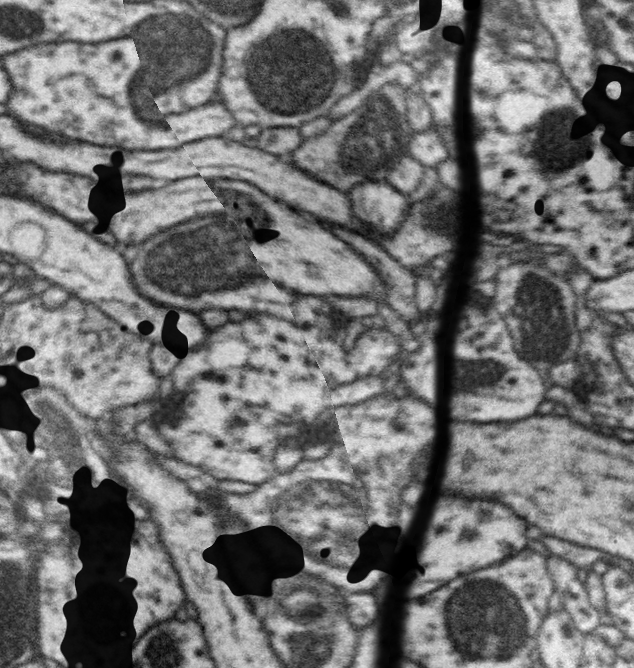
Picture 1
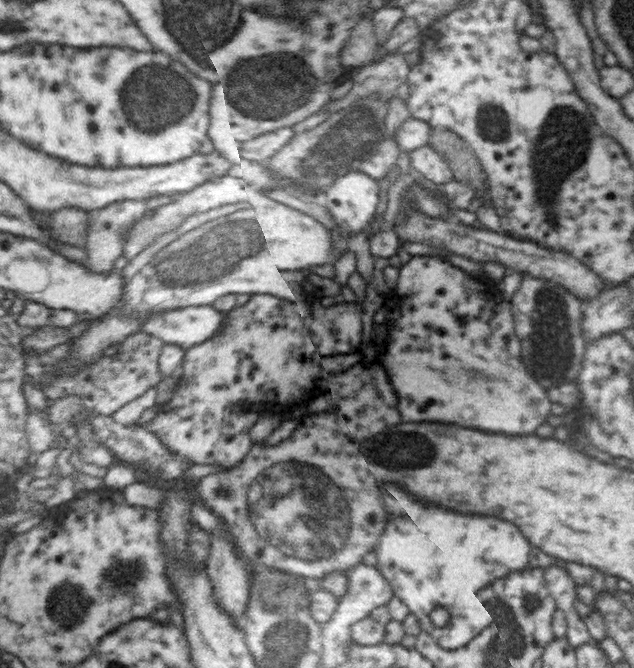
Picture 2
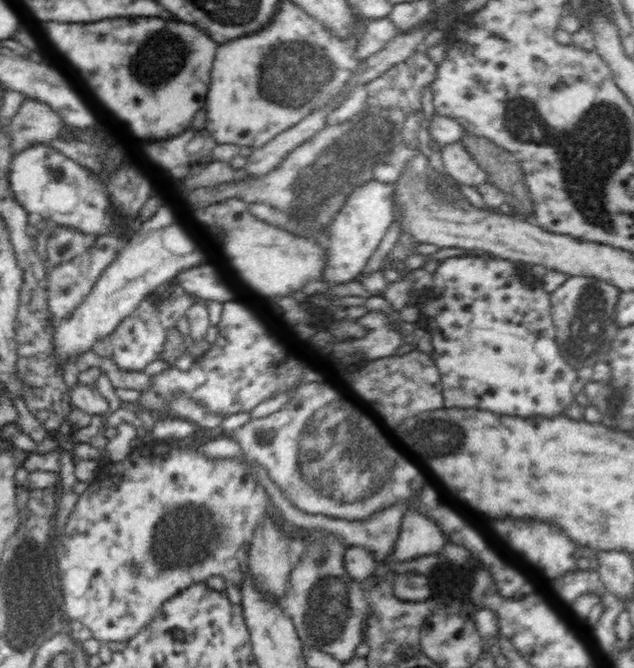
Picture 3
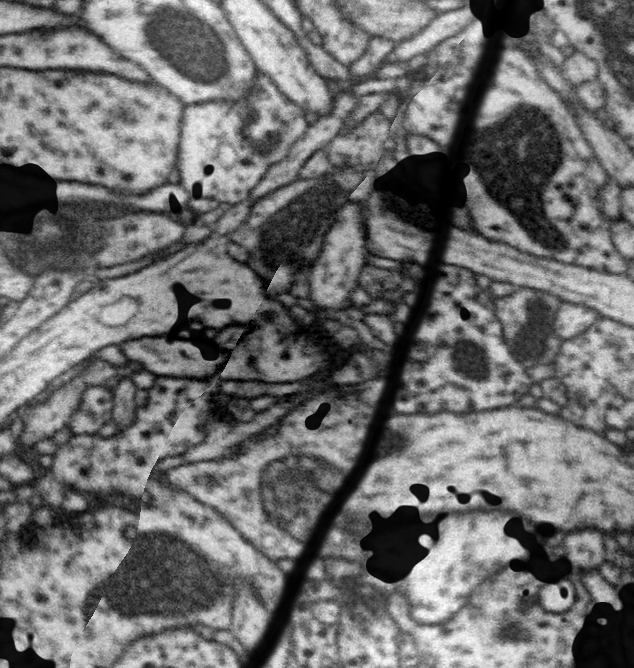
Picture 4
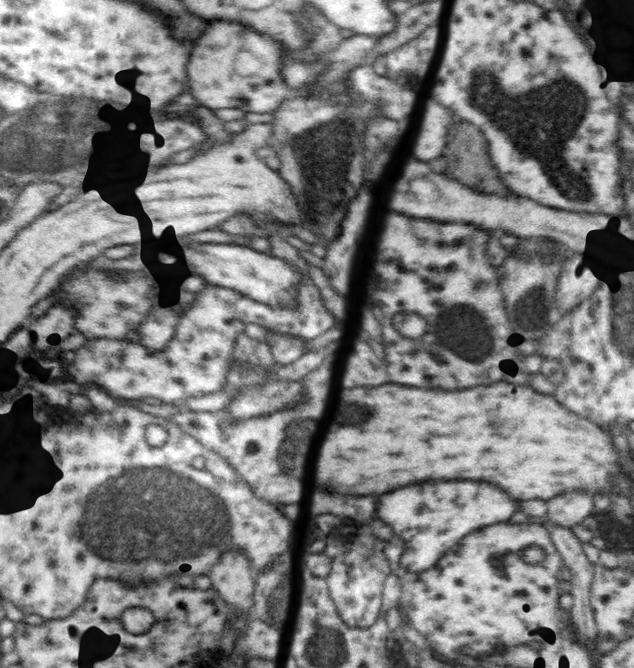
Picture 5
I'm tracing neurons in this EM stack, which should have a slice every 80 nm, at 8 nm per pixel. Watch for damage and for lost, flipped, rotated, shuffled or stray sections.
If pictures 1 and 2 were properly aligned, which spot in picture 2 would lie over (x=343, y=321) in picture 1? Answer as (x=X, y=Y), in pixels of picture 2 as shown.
(x=319, y=291)

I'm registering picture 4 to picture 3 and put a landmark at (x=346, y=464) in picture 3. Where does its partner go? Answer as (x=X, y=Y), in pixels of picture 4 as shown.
(x=309, y=511)

